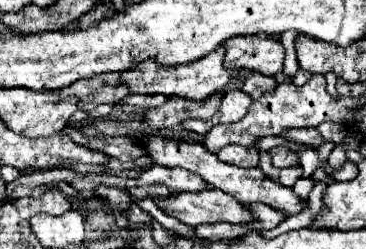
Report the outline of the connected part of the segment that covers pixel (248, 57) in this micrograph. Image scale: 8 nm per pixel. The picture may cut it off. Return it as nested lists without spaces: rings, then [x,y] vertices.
[[[236,35],[224,41],[224,67],[250,71],[260,75],[276,75],[282,71],[284,47],[264,35]]]

